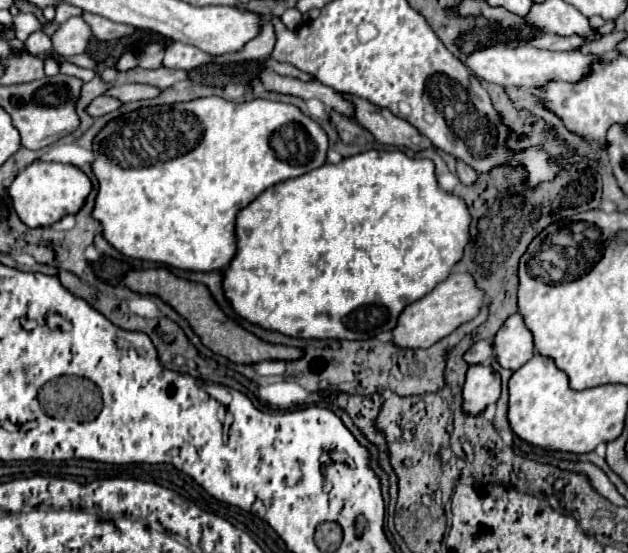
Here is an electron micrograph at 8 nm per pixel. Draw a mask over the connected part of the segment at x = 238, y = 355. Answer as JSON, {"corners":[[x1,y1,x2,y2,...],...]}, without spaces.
{"corners":[[154,268,154,270,130,270,124,278,122,284,128,286,132,292,138,294,150,294,162,298,166,304,170,304,188,324,190,328,198,334,202,344,210,348,212,352,228,358,234,364,254,364,262,360,296,360,300,358,302,350,300,348,288,348,288,346,278,346,278,344,268,344,256,338,254,334,246,332,242,326,232,322,212,300,208,288,198,282,188,282,184,278,174,276,166,268]]}

